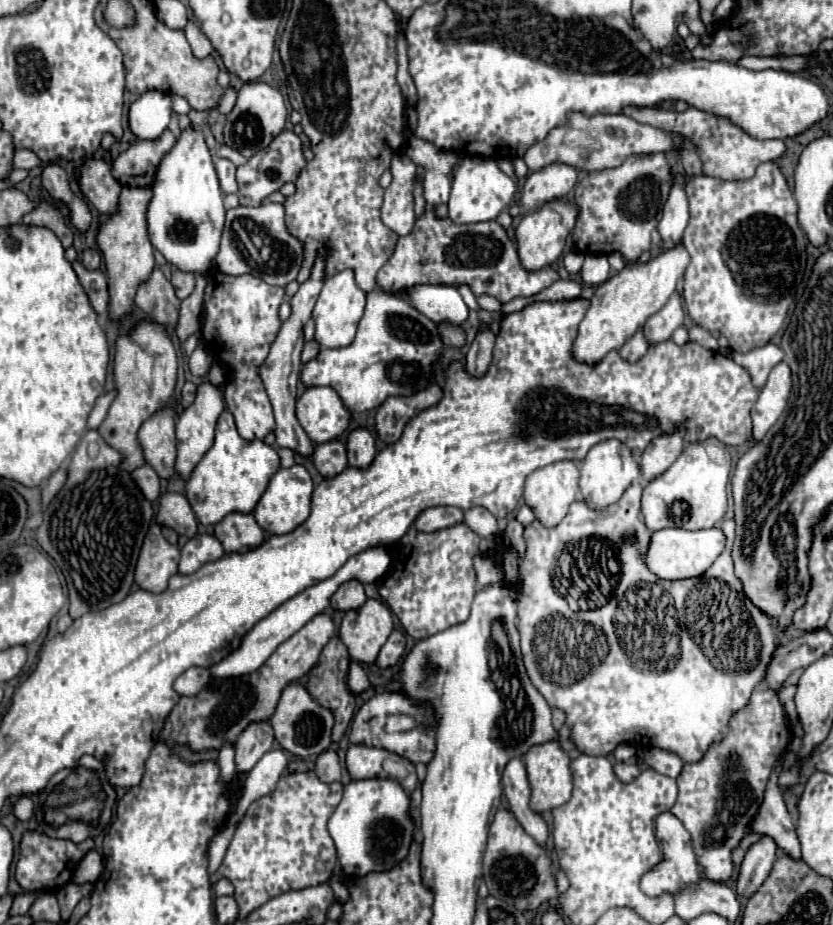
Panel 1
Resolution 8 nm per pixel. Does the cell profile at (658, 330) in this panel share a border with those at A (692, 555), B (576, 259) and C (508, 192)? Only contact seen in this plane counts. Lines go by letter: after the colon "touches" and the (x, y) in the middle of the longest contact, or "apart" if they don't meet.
A: apart
B: apart
C: apart

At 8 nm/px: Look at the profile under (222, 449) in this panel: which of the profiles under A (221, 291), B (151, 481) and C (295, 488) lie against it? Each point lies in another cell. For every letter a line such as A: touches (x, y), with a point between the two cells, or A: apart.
A: touches (237, 429)
B: apart
C: touches (265, 489)

